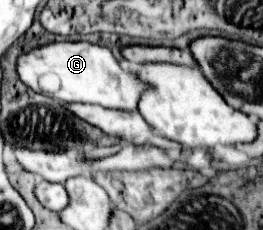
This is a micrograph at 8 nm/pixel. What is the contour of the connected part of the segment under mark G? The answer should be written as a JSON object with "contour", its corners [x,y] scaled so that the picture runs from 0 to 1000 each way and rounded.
{"contour":[[[266,174],[190,183],[129,209],[122,226],[76,235],[68,330],[129,400],[213,426],[228,443],[319,443],[449,478],[517,470],[532,409],[555,383],[555,365],[532,357],[510,313],[479,313],[456,296],[456,278],[403,200]]]}

